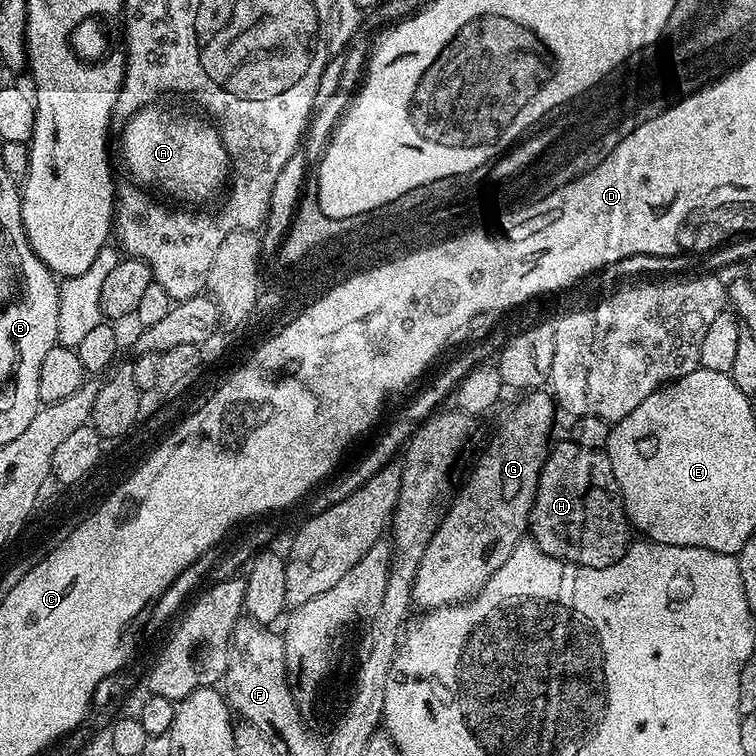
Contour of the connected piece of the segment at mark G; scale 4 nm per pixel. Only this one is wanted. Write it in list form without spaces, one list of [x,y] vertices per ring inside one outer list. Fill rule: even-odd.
[[[532,390],[527,393],[528,396],[512,413],[508,416],[508,421],[500,428],[500,433],[496,436],[496,441],[489,446],[484,457],[477,464],[476,469],[468,476],[468,481],[464,484],[464,489],[456,496],[456,501],[448,508],[448,513],[439,517],[438,523],[433,531],[432,536],[428,539],[426,550],[422,554],[419,566],[416,567],[416,577],[412,583],[412,604],[420,607],[420,610],[431,610],[434,608],[451,608],[453,606],[467,605],[471,600],[479,594],[482,586],[486,586],[486,582],[490,582],[490,578],[494,574],[494,570],[498,570],[498,566],[502,566],[502,562],[506,562],[506,558],[510,558],[510,554],[514,554],[514,546],[518,546],[521,540],[525,539],[528,532],[528,516],[532,513],[532,503],[536,497],[536,487],[538,486],[538,478],[540,471],[544,465],[544,459],[550,451],[550,439],[548,435],[552,432],[552,419],[558,416],[558,408],[554,403],[551,395],[544,390]]]

